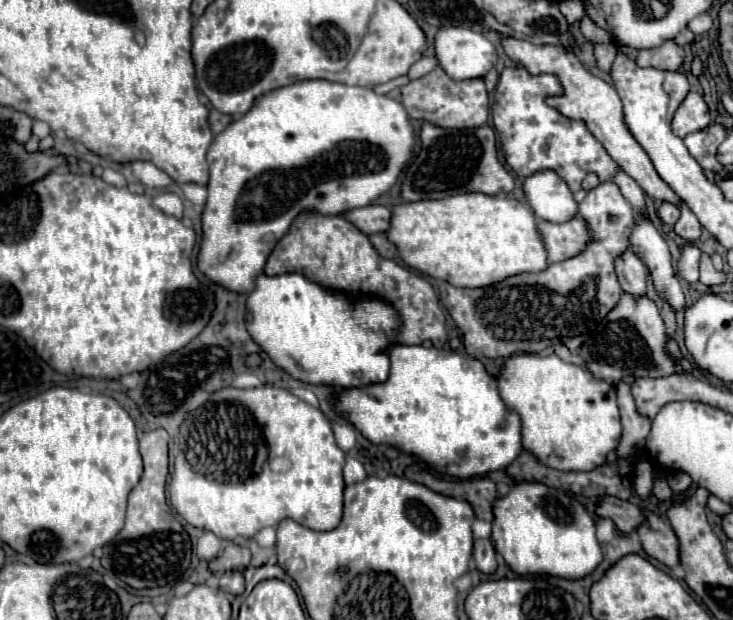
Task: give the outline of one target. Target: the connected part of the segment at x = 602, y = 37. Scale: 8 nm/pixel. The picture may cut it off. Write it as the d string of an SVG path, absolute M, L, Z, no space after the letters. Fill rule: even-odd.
M584 16L582 20L580 20L580 32L590 40L590 42L594 42L594 44L598 44L598 42L612 42L612 36L606 32L606 30L602 30L602 28L598 28L588 16Z

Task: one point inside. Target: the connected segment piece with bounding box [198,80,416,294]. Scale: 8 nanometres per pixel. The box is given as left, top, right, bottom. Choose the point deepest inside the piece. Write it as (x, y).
(316, 145)

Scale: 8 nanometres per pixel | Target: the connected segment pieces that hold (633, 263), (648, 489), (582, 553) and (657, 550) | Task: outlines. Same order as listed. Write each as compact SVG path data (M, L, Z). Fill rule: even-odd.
M624 252L616 260L616 274L620 280L620 286L624 292L632 296L644 296L646 294L646 282L648 282L648 268L640 262L640 258L634 252Z
M640 462L636 466L636 476L634 476L634 492L638 494L640 500L646 500L652 494L652 468L648 462Z
M518 482L510 488L510 492L498 498L492 504L494 522L492 522L492 542L496 552L500 552L506 564L520 576L524 574L550 574L560 578L582 578L590 574L602 560L602 548L596 540L594 520L586 512L586 508L572 496L552 486L544 486L542 482Z
M648 512L646 524L638 528L638 536L644 552L650 558L674 568L680 564L680 542L672 530L672 526L660 516Z

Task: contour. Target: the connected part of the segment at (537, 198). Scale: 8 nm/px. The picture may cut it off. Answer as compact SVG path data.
M552 170L532 174L524 180L526 198L534 214L548 222L568 222L578 216L578 202L568 184Z

